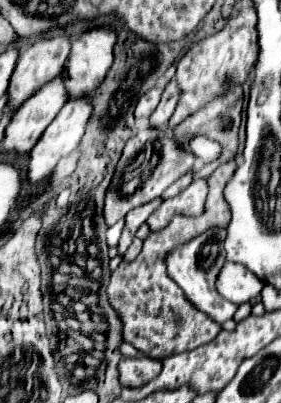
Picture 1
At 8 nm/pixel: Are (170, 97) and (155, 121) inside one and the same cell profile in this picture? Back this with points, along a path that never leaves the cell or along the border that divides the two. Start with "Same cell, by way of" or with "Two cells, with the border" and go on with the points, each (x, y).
Same cell, by way of (167, 111)

